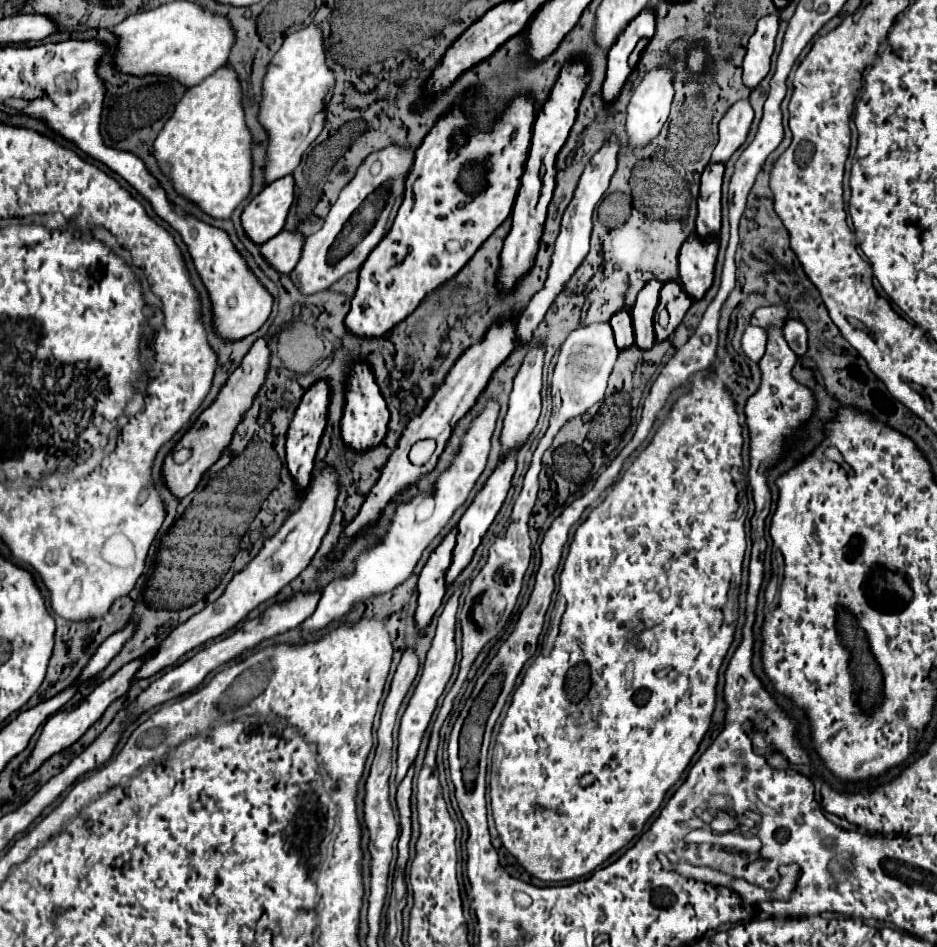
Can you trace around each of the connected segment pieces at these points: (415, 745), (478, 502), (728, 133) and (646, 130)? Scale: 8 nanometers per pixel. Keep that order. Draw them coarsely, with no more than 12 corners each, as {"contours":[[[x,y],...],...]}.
{"contours":[[[460,588],[438,618],[400,720],[396,784],[412,766],[456,660]],[[516,456],[500,458],[494,474],[458,522],[458,542],[446,572],[452,586],[494,522]],[[736,102],[720,120],[712,164],[726,164],[746,142],[754,110]],[[650,70],[628,104],[628,148],[646,148],[670,116],[674,88]]]}

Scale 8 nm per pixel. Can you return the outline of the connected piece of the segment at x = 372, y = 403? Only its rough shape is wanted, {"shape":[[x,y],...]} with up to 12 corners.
{"shape":[[366,364],[352,370],[342,440],[354,452],[380,446],[390,412]]}

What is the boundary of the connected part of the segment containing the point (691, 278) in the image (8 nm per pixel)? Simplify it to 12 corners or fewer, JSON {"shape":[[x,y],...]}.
{"shape":[[690,236],[680,282],[700,300],[714,280],[718,240]]}

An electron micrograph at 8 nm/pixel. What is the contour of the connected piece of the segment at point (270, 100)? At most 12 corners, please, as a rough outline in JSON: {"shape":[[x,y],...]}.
{"shape":[[320,26],[292,32],[264,78],[268,184],[294,172],[326,126]]}

